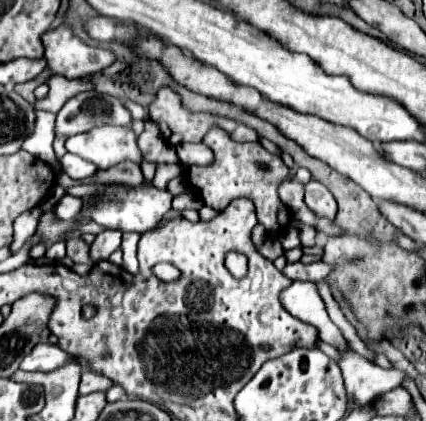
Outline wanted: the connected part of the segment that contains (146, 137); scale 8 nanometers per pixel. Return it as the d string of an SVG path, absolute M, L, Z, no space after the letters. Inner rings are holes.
M145 121L145 131L143 135L139 135L139 149L145 157L145 161L149 163L177 163L181 165L177 151L173 145L167 145L167 141L163 141L163 135L159 133L157 125L153 121Z

